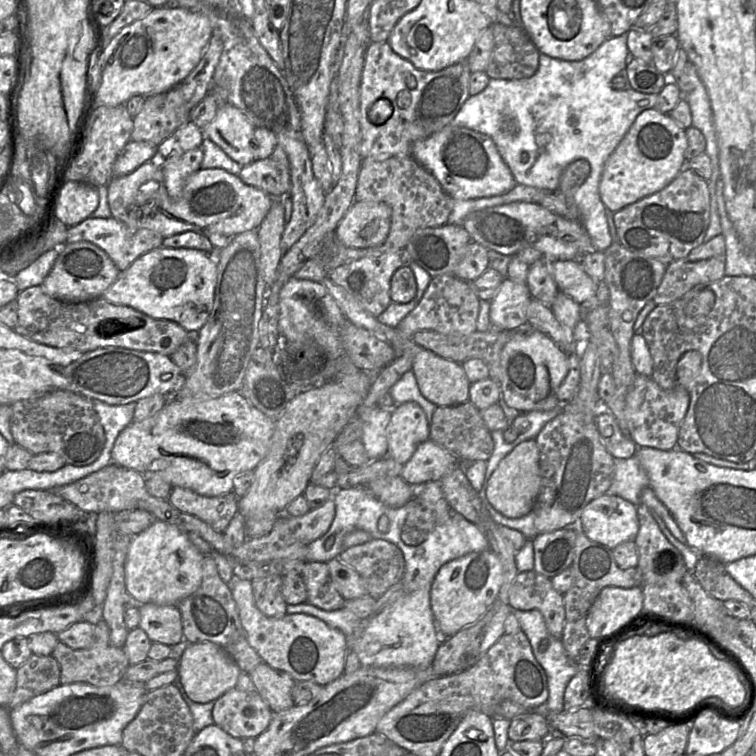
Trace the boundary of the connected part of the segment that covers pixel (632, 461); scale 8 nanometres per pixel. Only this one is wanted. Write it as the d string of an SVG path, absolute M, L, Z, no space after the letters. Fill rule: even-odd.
M636 455L615 459L614 476L607 493L616 495L633 505L641 504L641 492L649 487L649 479Z

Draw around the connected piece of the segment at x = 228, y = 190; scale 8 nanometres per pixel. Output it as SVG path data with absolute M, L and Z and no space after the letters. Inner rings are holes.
M152 160L142 164L136 170L121 177L113 177L107 184L107 199L111 216L125 223L132 229L149 229L159 233L163 238L193 231L203 234L207 238L212 235L234 237L235 235L257 230L271 208L273 198L262 190L245 184L237 175L233 175L224 169L199 169L190 175L179 197L171 198L165 187L164 175L161 168L161 160ZM148 182L158 183L158 189L154 194L145 196L139 192L140 187Z

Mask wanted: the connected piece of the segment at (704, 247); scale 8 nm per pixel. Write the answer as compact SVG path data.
M719 234L711 240L703 242L686 257L668 264L665 275L653 300L656 305L669 304L698 285L720 280L725 276L725 263L726 243L724 236Z

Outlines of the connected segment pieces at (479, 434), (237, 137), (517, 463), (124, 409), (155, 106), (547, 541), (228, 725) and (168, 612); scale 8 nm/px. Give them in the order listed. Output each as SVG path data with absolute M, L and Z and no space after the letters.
M469 400L459 405L437 407L432 415L429 439L459 460L487 461L494 450L491 431L486 427L480 410Z
M230 103L221 105L203 134L218 145L232 160L245 166L254 159L254 125Z
M536 439L521 442L508 453L492 473L486 496L493 508L507 518L520 518L530 513L541 487L540 456Z
M92 400L92 405L105 434L103 450L113 448L119 433L133 422L135 403L109 405L100 400Z
M166 93L145 98L142 110L133 118L130 139L160 145L190 120L190 110L167 102Z
M565 527L535 536L534 571L551 579L570 567L574 559L576 527Z
M230 689L214 701L215 725L238 739L256 738L269 726L273 712L256 692Z
M139 605L140 627L151 642L159 642L168 646L183 640L181 614L175 605Z

